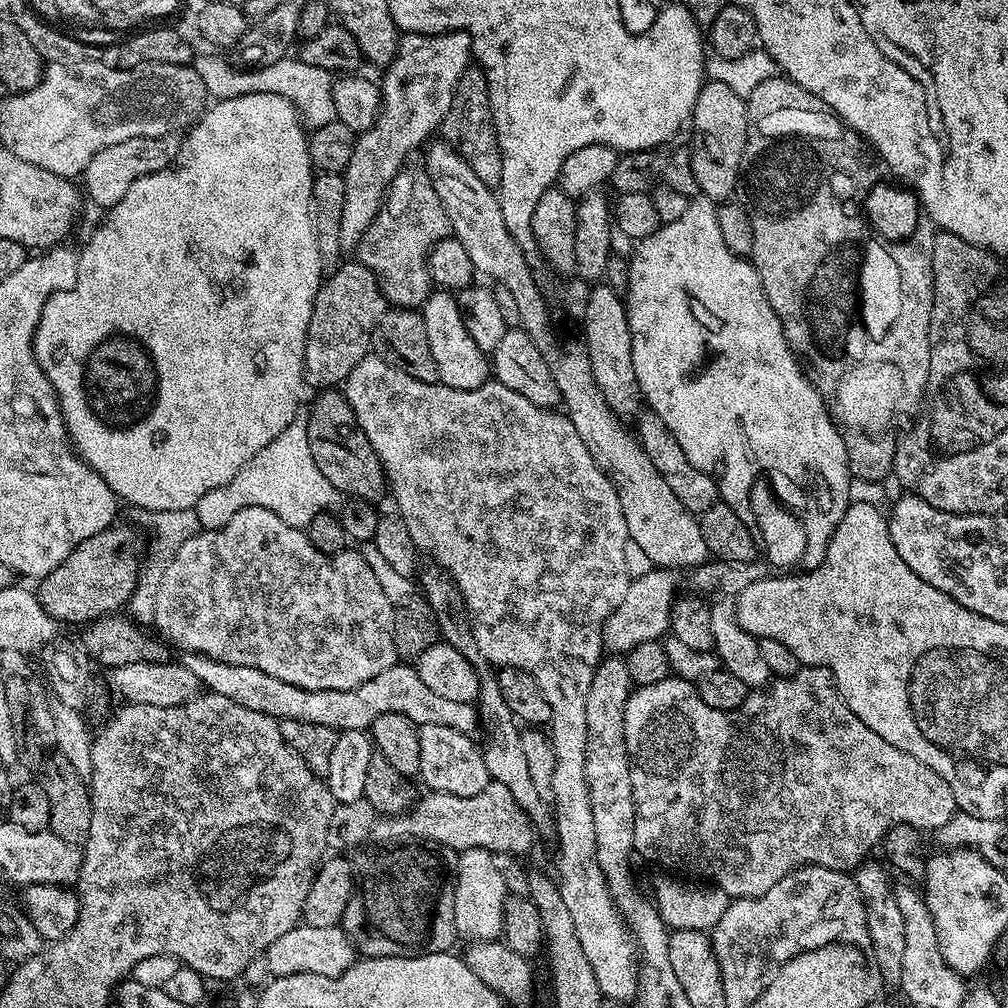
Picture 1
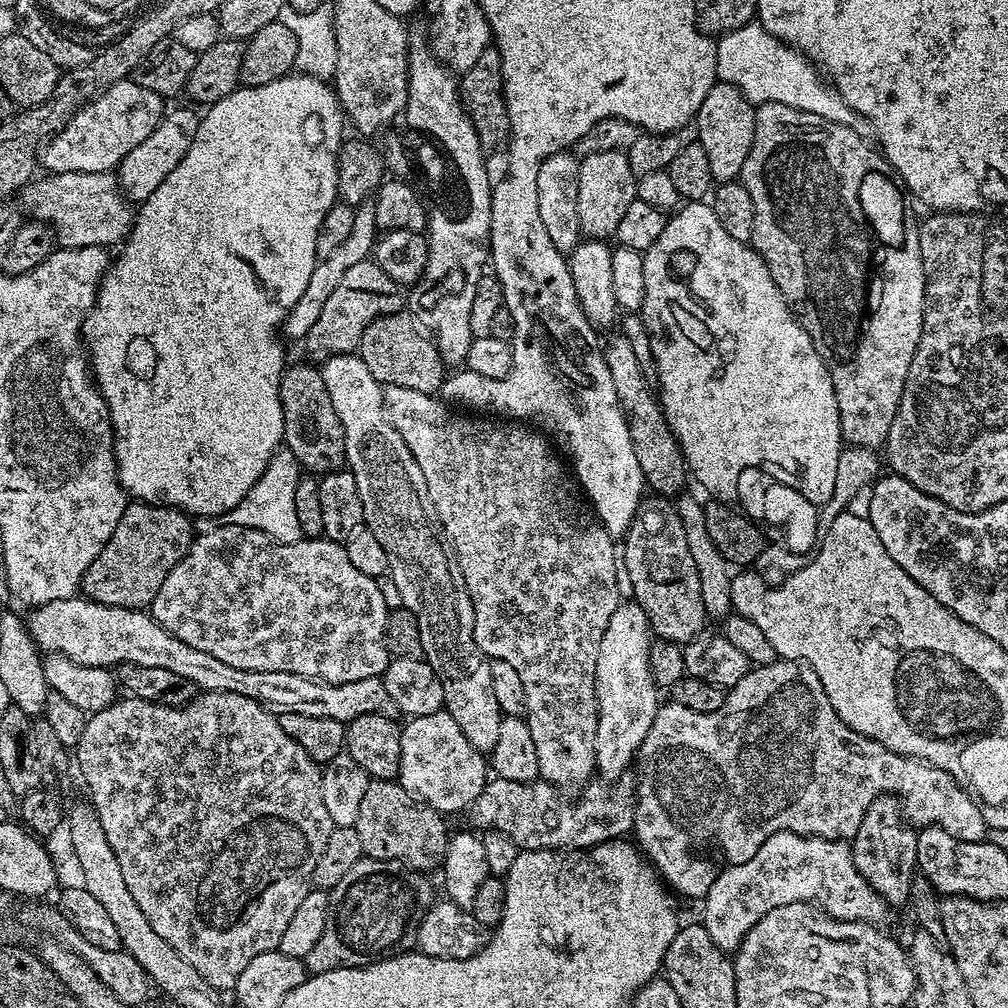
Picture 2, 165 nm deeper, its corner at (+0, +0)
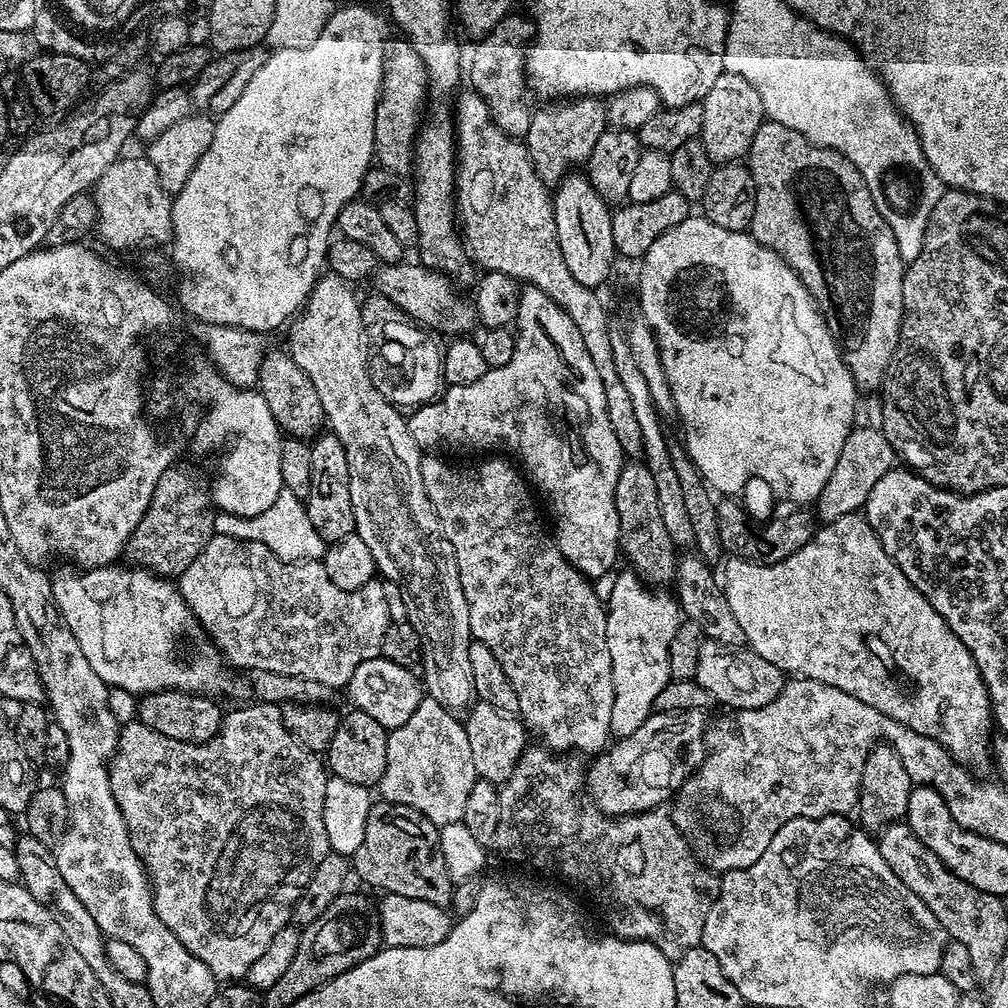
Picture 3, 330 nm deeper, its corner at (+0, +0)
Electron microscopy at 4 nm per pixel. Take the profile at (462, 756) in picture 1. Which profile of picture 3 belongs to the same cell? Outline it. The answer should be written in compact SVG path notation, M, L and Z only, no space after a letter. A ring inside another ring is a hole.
M425 698L402 726L388 732L386 742L386 768L378 785L383 799L410 806L418 810L430 822L437 826L442 824L459 824L464 819L466 798L470 798L470 790L478 779L474 770L474 758L470 758L470 738L466 738L463 723L455 720L453 713L444 708L437 700Z

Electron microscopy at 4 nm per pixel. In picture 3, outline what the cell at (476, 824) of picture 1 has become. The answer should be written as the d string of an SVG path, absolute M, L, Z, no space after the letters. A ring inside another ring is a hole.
M686 710L685 712L657 712L634 730L634 734L621 736L615 742L609 743L603 752L595 757L593 764L586 768L586 788L590 793L594 806L599 812L608 816L636 816L639 812L651 812L661 807L673 795L674 790L688 779L689 775L700 767L706 755L706 733L710 727L705 713L701 710Z

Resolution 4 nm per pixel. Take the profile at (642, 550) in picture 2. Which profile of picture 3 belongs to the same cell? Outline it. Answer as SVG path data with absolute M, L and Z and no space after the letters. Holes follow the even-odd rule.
M625 463L618 474L614 506L618 510L620 523L620 550L625 557L628 555L632 563L629 564L631 571L649 585L671 585L676 575L678 554L670 534L666 534L666 522L662 522L662 509L658 507L658 490L654 490L654 478L650 475L647 463Z

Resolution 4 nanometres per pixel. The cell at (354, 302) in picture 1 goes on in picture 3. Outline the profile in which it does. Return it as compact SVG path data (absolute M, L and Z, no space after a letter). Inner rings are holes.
M423 263L408 264L384 264L375 273L374 281L379 291L390 302L394 302L396 308L402 309L409 320L423 326L425 329L437 328L440 332L456 332L452 334L468 334L472 324L477 323L476 310L471 303L468 304L455 292L453 281L440 273L424 267Z

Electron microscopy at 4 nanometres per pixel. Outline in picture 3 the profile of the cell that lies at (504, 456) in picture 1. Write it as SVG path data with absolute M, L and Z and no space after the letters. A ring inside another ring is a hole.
M421 455L422 486L426 486L456 559L462 594L468 603L472 640L490 646L502 670L506 670L506 678L510 678L510 686L518 694L519 719L544 739L543 747L557 754L603 752L610 743L614 682L606 646L608 614L593 581L556 549L555 539L549 533L544 533L532 505L533 493L515 463L507 464L504 458L484 458L477 468L459 468L440 456L443 455Z

